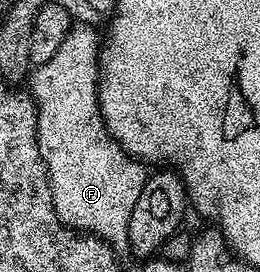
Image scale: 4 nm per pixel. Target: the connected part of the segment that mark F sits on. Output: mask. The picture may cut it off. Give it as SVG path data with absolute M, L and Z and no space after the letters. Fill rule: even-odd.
M76 21L65 36L61 48L49 56L45 64L30 71L29 93L37 112L37 140L43 161L47 164L47 179L51 182L51 195L59 221L76 232L95 234L115 249L116 255L131 254L129 244L129 216L133 216L133 204L141 196L141 188L147 182L148 167L138 158L125 153L119 141L107 131L99 111L99 52L101 34L87 22Z

